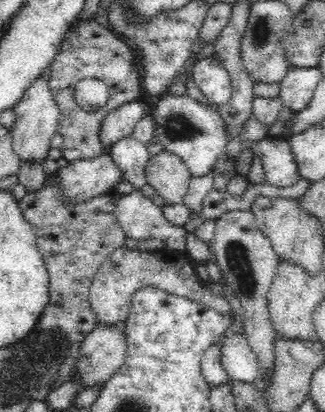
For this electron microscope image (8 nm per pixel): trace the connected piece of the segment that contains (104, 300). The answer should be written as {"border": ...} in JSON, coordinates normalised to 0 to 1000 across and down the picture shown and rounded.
{"border":[[[388,595],[360,602],[308,643],[277,692],[274,735],[298,767],[298,782],[357,786],[388,777],[412,714],[446,694],[477,694],[517,714],[572,721],[618,733],[692,765],[711,757],[702,726],[658,716],[631,687],[609,677],[591,633],[569,609],[529,609],[492,602],[480,609],[434,609]]]}

